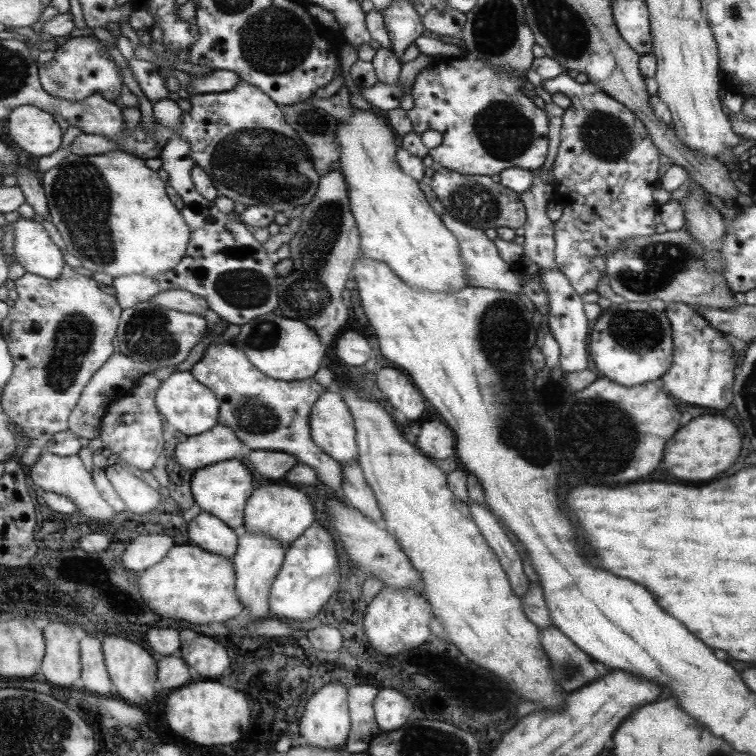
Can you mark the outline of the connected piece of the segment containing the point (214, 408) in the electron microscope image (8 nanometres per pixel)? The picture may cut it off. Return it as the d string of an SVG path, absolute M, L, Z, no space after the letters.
M175 371L163 380L156 403L162 416L166 417L166 422L186 436L202 434L218 425L220 400L213 390L203 385L190 371Z

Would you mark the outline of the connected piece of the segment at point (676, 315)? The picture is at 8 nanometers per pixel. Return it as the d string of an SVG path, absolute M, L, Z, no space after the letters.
M669 303L664 310L672 324L674 358L673 366L662 378L670 396L712 410L726 410L732 402L734 384L734 348L724 340L724 333L713 327L694 307L684 303Z

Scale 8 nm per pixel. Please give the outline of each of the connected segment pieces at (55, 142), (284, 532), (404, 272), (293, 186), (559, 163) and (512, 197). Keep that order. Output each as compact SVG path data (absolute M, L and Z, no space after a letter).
M30 104L14 110L6 136L28 158L50 156L64 142L64 130L53 114Z
M271 483L261 486L253 495L250 495L249 502L245 508L245 524L243 530L252 534L266 534L274 540L280 540L287 548L300 536L305 534L306 528L314 522L314 508L308 500L308 494L302 494L294 488L282 486L282 483Z
M353 109L354 114L348 120L339 120L337 142L341 145L339 170L349 186L352 211L362 234L362 255L372 257L375 261L384 261L400 280L430 292L456 293L470 286L470 276L466 276L466 262L457 237L446 229L441 214L429 203L418 181L404 172L397 161L398 146L394 132L378 114L370 110Z
M240 81L230 91L204 93L189 98L192 103L190 112L183 112L181 126L177 134L190 144L192 160L212 179L218 197L224 196L245 206L268 206L276 212L288 214L296 206L305 206L317 194L320 174L314 170L311 153L298 134L286 123L279 106L252 84Z
M562 72L556 78L543 80L542 87L548 91L548 93L553 96L554 93L564 93L568 98L570 98L571 106L564 111L562 117L562 130L559 133L560 145L558 150L558 156L554 162L554 167L552 169L554 175L554 192L552 200L556 204L560 205L563 209L563 215L561 219L555 222L555 252L554 259L556 259L556 265L558 265L558 270L565 273L569 280L572 282L573 288L579 293L586 294L586 292L596 291L599 280L606 280L604 276L600 276L601 272L592 263L593 256L602 256L606 258L608 253L616 251L616 249L622 248L624 241L626 239L634 239L634 237L642 236L652 236L656 234L656 222L654 222L654 216L656 216L656 208L648 208L648 206L654 206L654 198L652 198L652 190L656 186L656 180L658 180L658 166L660 166L660 160L658 160L658 148L654 146L653 137L650 136L647 128L642 128L642 124L638 124L636 120L636 114L628 108L625 108L620 101L616 98L610 97L609 93L604 92L599 86L588 83L580 83L576 81L575 75L570 72Z
M435 167L435 172L430 178L432 190L444 205L444 214L452 216L467 226L474 229L512 228L524 227L528 213L521 195L505 185L496 183L489 176L466 175L454 172L449 168Z

